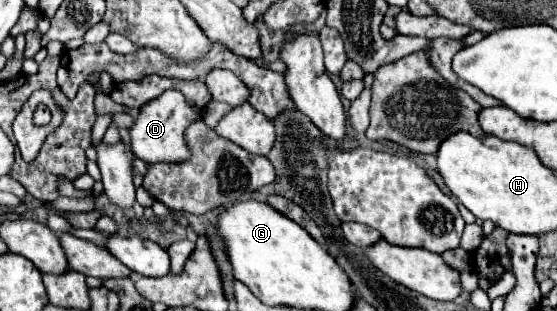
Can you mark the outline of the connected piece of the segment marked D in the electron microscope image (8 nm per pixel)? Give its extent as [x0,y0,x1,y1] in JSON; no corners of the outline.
[130,90,198,164]

